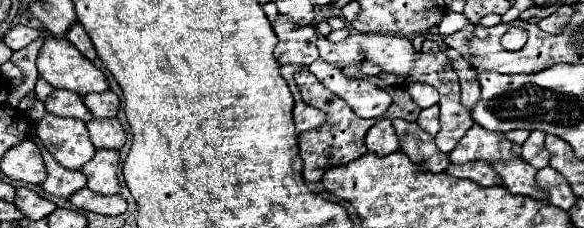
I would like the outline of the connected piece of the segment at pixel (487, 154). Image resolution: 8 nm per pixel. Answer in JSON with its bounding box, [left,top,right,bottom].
[450,124,522,164]

